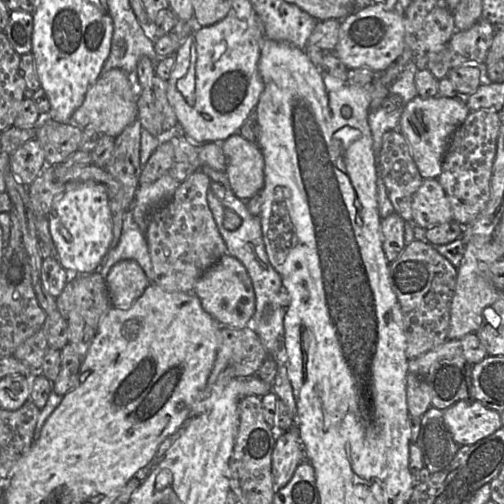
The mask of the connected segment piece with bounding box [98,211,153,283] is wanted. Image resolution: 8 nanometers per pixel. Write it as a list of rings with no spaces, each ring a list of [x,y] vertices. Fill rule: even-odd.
[[[131,211],[124,214],[119,244],[115,249],[109,250],[98,272],[106,280],[112,267],[122,260],[136,261],[152,283],[153,268],[147,239],[135,222]]]

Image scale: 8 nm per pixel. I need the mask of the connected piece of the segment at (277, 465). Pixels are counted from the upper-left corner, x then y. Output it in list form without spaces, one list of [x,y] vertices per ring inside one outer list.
[[[294,427],[288,431],[278,431],[272,454],[272,475],[276,491],[291,480],[304,454],[300,437]]]

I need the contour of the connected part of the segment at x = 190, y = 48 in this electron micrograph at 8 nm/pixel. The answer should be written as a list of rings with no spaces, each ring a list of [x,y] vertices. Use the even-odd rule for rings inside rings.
[[[231,11],[219,22],[200,27],[190,33],[175,54],[175,64],[167,79],[167,98],[178,124],[186,137],[199,144],[223,142],[236,132],[255,110],[264,85],[258,62],[263,39],[263,23],[257,15],[247,20],[237,18]]]

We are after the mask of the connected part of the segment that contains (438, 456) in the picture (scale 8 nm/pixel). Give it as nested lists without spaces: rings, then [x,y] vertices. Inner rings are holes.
[[[434,406],[421,417],[416,444],[421,448],[425,467],[431,474],[446,468],[460,449],[445,424],[444,411]]]

